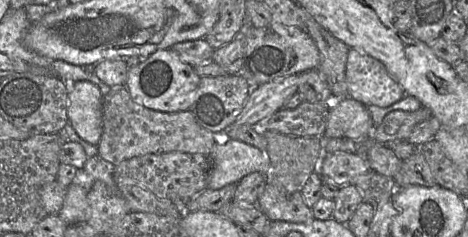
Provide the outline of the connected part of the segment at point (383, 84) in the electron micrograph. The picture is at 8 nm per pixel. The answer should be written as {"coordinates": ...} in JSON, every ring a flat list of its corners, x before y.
{"coordinates":[[354,48,348,51,345,81,348,97,365,106,388,107,405,95,382,62]]}

